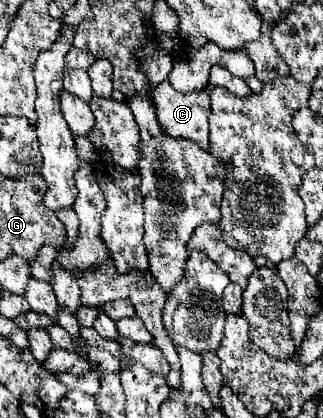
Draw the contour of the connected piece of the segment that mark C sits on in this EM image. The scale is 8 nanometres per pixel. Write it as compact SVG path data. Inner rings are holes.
M162 82L156 86L150 94L150 100L156 110L158 126L160 130L170 136L170 138L190 138L200 144L200 148L208 150L208 116L210 116L210 90L204 88L202 92L196 94L182 94L176 92L170 82Z

